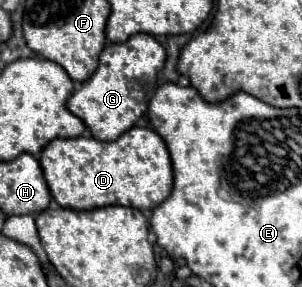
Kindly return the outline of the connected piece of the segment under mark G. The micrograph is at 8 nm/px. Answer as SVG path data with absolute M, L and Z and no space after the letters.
M134 34L122 44L108 44L100 54L98 70L68 100L68 110L76 114L98 140L116 140L130 130L146 112L156 90L156 76L166 60L166 50L150 34Z

